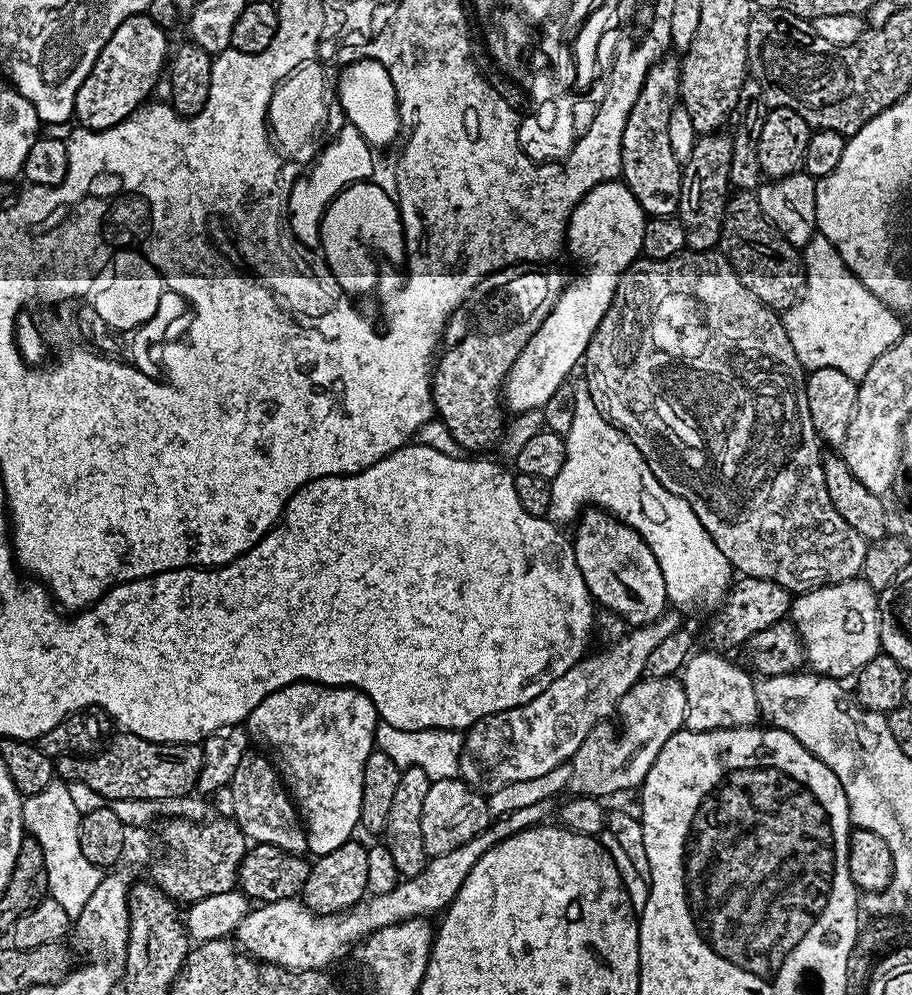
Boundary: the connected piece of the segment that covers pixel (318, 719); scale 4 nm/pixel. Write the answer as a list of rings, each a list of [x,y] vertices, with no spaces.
[[[301,682],[287,684],[271,692],[247,718],[246,731],[253,741],[264,739],[268,743],[270,759],[280,773],[301,817],[304,831],[308,834],[308,852],[319,858],[338,850],[346,841],[353,839],[360,822],[362,806],[362,774],[366,758],[374,750],[375,732],[378,725],[374,702],[357,688],[334,688],[327,684]]]

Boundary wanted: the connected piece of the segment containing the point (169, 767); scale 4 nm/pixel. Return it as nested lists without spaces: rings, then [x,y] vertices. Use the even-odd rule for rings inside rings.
[[[121,731],[95,754],[55,757],[54,772],[69,785],[81,784],[105,801],[114,799],[162,799],[189,795],[199,785],[204,750],[199,743],[159,744],[132,732]]]

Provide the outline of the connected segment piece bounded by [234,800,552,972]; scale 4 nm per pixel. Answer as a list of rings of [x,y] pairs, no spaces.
[[[550,800],[538,801],[530,806],[514,810],[505,816],[493,819],[489,825],[468,842],[450,850],[447,854],[431,857],[421,874],[399,881],[394,890],[386,894],[369,895],[347,912],[338,916],[319,916],[305,908],[296,898],[257,905],[242,918],[234,933],[234,940],[247,955],[276,964],[294,972],[318,972],[327,969],[331,960],[343,954],[344,948],[359,945],[370,934],[386,926],[401,924],[407,920],[428,918],[444,911],[457,896],[467,874],[486,851],[518,834],[523,829],[537,827],[550,812]]]

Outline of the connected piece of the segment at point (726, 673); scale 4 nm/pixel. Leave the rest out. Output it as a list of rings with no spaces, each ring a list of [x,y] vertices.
[[[703,651],[689,656],[682,669],[682,683],[686,696],[684,728],[689,732],[709,732],[719,728],[753,727],[761,719],[753,673],[743,667],[740,669],[724,657],[727,655],[719,651]]]

